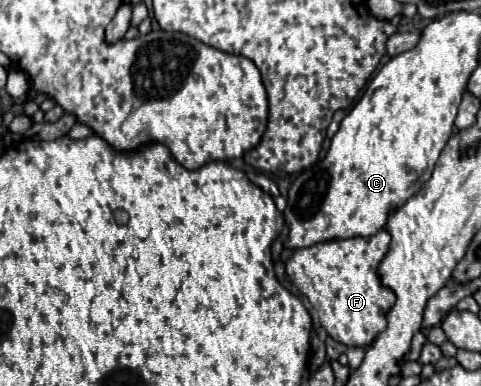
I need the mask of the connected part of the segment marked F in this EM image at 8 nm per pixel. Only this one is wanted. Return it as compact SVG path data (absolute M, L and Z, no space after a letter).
M385 229L371 237L333 239L297 249L285 265L289 281L309 299L321 327L347 347L367 347L387 329L387 313L395 305L395 293L381 283L377 267L389 243L391 235Z

